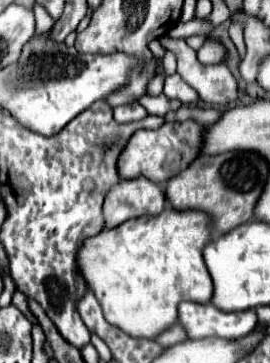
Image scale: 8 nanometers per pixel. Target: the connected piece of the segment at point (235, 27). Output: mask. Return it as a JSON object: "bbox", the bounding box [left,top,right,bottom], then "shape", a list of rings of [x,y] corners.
{"bbox":[229,16,245,56],"shape":[[[231,16],[231,26],[229,26],[229,36],[237,46],[237,52],[243,56],[245,54],[245,42],[243,42],[243,24],[233,20],[235,16]]]}

